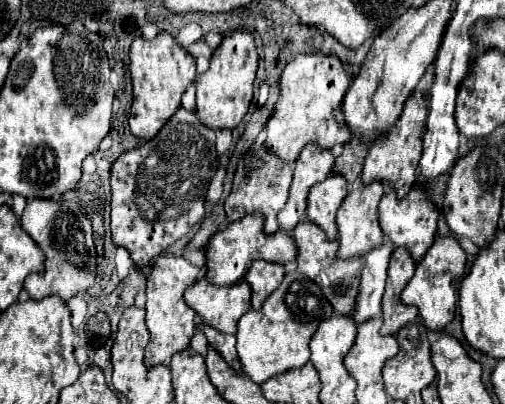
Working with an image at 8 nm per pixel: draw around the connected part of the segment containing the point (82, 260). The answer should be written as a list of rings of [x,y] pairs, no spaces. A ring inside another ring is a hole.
[[[33,199],[27,203],[21,215],[21,227],[33,237],[33,241],[45,253],[45,271],[31,273],[25,281],[25,289],[31,295],[31,299],[59,295],[63,301],[67,301],[75,293],[93,287],[97,265],[93,229],[91,221],[75,203],[55,199]]]

